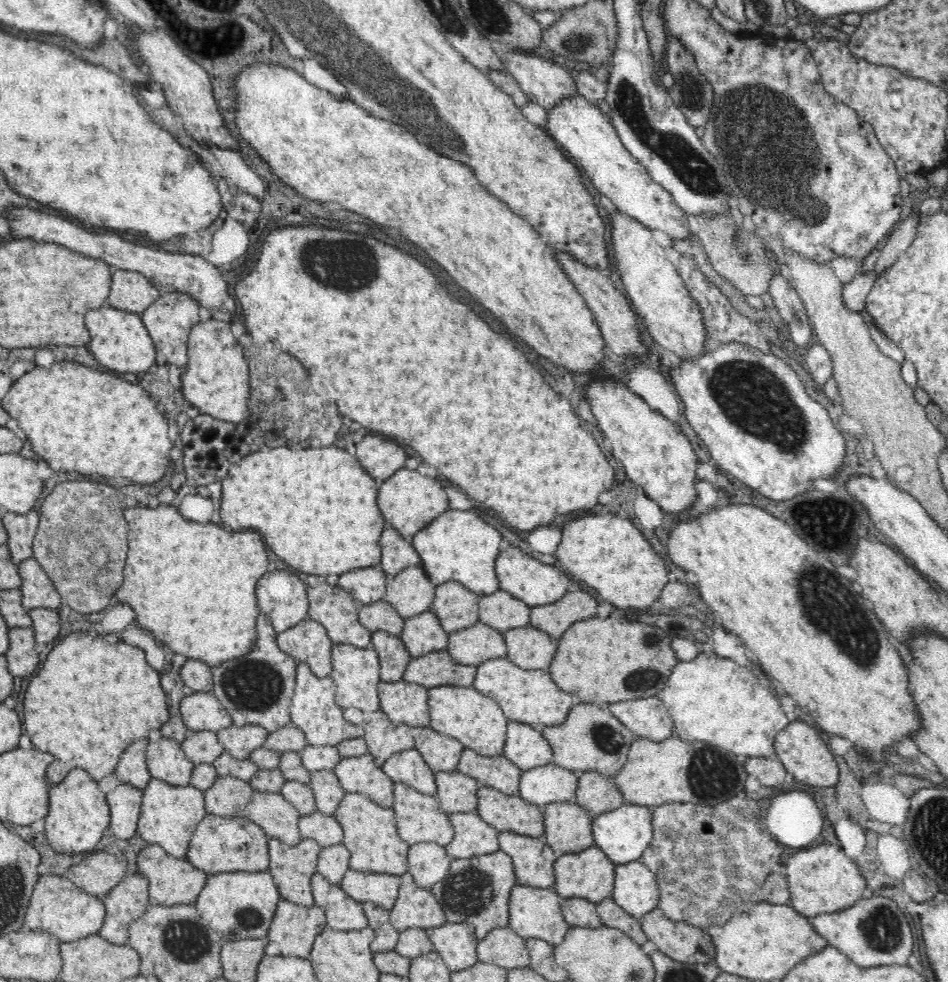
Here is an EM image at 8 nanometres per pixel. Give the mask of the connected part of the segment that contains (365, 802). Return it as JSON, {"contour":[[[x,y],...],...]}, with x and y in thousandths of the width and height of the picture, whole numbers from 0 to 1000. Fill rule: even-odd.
{"contour":[[[364,808],[351,831],[361,840],[361,857],[369,867],[369,885],[420,892],[429,889],[427,875],[431,859],[420,851],[416,824],[401,821],[382,808]]]}

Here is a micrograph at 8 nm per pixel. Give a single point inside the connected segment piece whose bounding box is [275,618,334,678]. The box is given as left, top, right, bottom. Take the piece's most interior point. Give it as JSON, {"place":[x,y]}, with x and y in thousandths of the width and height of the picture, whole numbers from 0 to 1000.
{"place":[324,653]}

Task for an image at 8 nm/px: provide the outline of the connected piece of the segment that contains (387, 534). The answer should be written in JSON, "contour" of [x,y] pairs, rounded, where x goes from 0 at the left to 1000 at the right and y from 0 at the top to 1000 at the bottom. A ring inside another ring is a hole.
{"contour":[[[408,536],[401,549],[403,568],[400,577],[410,588],[430,576],[443,576],[441,563],[434,558],[434,551],[426,549],[415,537]]]}

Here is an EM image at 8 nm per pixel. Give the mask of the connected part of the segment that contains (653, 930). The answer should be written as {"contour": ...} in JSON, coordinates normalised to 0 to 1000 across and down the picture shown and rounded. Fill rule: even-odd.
{"contour":[[[693,925],[679,931],[674,941],[681,954],[692,961],[694,968],[715,980],[754,980],[753,964],[745,945],[711,939]]]}

